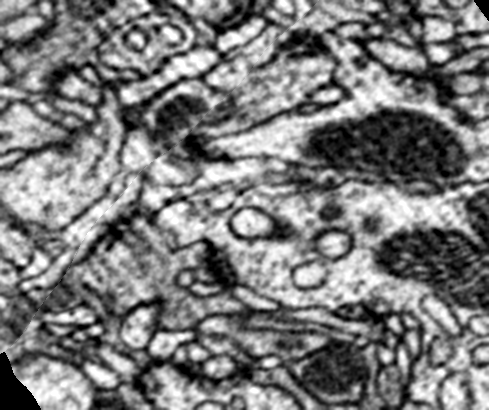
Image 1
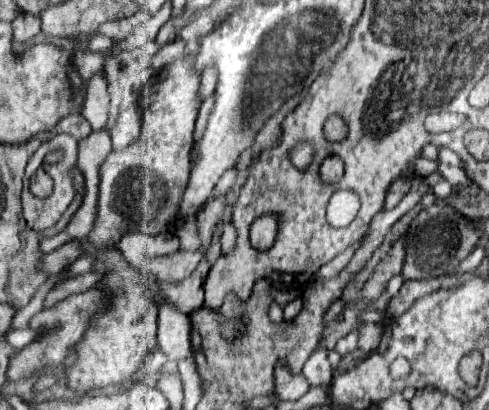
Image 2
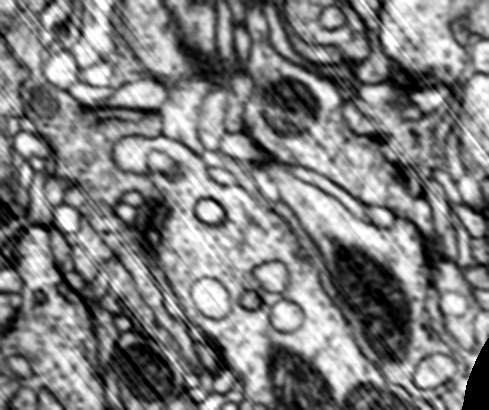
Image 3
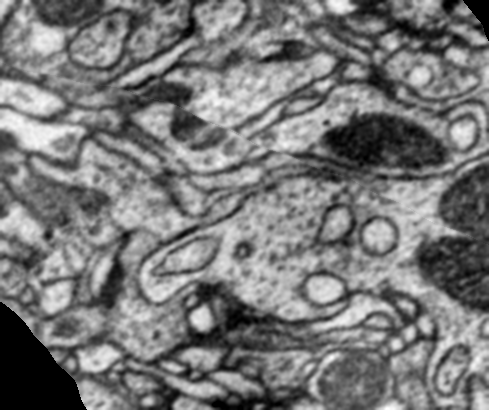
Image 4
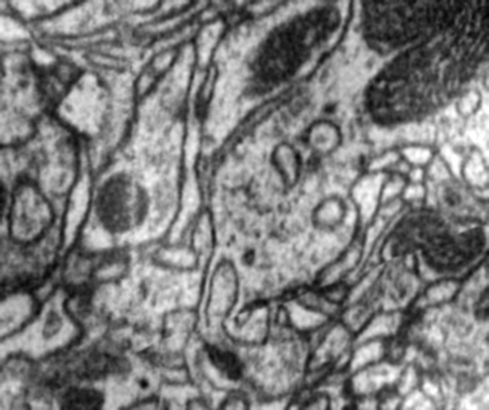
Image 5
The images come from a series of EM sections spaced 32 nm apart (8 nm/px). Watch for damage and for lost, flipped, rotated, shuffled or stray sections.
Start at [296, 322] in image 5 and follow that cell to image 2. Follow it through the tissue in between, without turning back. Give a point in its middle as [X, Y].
[290, 311]

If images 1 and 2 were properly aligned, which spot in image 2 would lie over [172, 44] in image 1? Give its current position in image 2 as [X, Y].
[68, 158]

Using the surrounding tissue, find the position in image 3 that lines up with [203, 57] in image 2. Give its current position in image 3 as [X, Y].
[398, 214]

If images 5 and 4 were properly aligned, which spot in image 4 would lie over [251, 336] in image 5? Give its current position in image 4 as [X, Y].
[151, 290]

